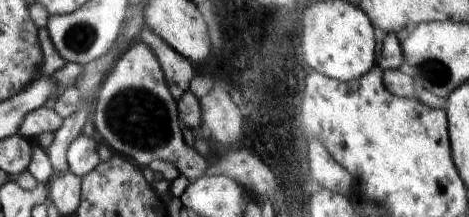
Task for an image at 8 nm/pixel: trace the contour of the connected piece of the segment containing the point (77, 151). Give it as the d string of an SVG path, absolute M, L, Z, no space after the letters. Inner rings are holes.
M83 134L72 141L66 151L66 160L69 169L79 177L87 175L98 166L98 146L94 136L88 137Z

